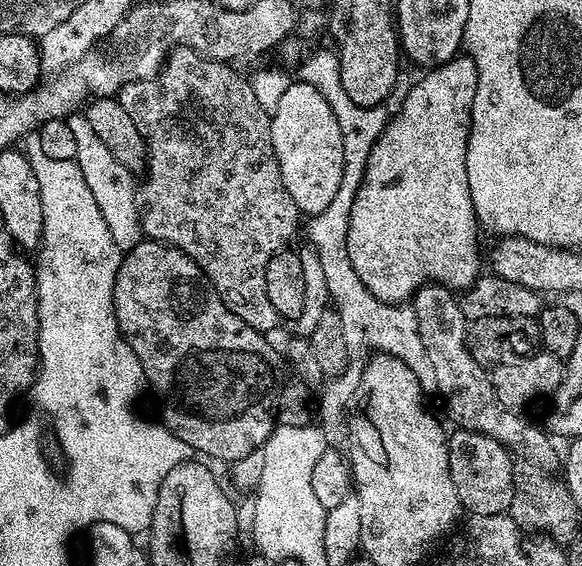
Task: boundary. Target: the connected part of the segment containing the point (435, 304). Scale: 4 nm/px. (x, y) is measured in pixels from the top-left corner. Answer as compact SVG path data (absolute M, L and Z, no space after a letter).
M424 284L410 301L414 318L418 318L418 334L422 334L422 346L426 346L427 367L432 368L436 388L448 399L448 412L453 425L469 428L472 432L485 432L498 441L509 453L520 451L525 461L536 463L544 470L559 465L560 456L552 449L553 437L543 427L531 424L527 415L506 410L498 402L492 388L490 372L479 364L468 349L469 320L462 314L457 293L441 284Z

